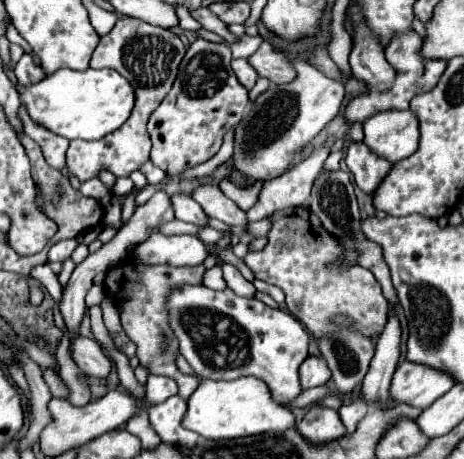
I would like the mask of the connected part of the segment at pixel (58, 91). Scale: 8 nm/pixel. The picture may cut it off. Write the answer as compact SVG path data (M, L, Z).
M61 68L45 76L39 84L33 84L29 88L17 86L17 90L31 118L53 134L59 134L67 140L99 140L107 136L129 118L135 104L135 92L131 84L119 72L109 68L87 68L83 72Z

